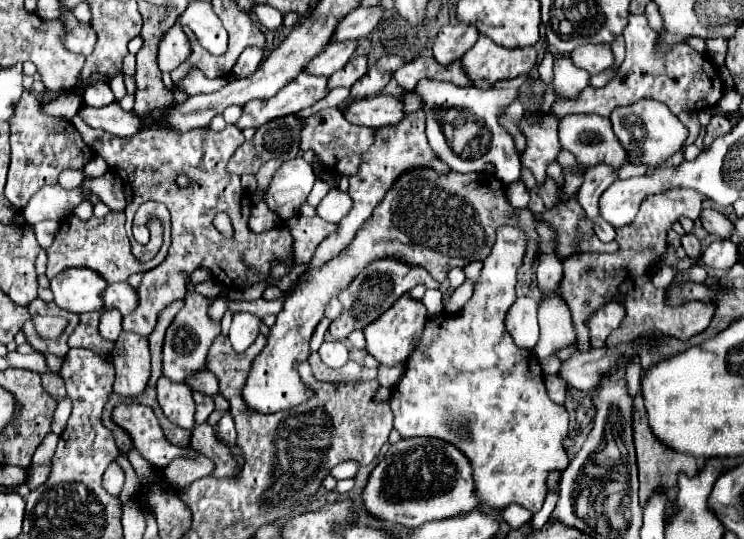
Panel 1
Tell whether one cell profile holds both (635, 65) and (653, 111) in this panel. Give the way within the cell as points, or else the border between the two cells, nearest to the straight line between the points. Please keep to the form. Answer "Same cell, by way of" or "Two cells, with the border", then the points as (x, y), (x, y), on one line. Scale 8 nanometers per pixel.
Two cells, with the border (611, 112), (615, 108), (637, 103), (637, 100), (640, 99), (653, 99), (666, 104), (666, 107), (669, 107), (669, 110), (674, 115), (677, 115)

